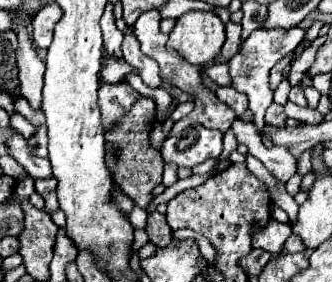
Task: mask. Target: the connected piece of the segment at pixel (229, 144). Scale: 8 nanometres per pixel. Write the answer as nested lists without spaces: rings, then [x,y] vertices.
[[[231,129],[223,134],[223,151],[218,157],[219,162],[228,158],[230,153],[237,149],[238,143]]]

